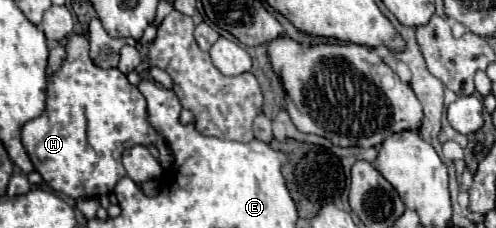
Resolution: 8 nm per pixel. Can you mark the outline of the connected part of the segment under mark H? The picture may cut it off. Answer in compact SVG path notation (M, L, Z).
M70 34L66 38L66 60L54 76L48 80L48 90L46 90L46 114L40 116L32 122L26 122L22 128L22 144L34 164L34 170L40 172L44 182L60 194L66 194L74 200L84 200L84 198L96 198L102 194L110 194L120 178L126 176L126 170L122 166L122 152L142 144L142 146L156 146L160 152L160 162L164 168L172 164L172 152L164 140L164 136L152 128L148 122L148 110L146 110L146 100L140 94L136 86L132 86L126 78L124 72L118 68L98 68L90 54L88 54L88 38L82 34Z

